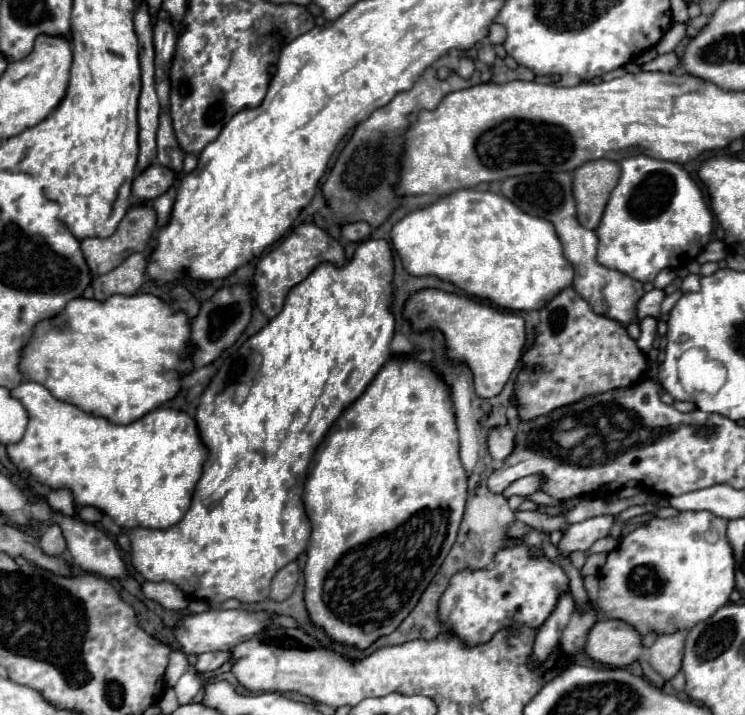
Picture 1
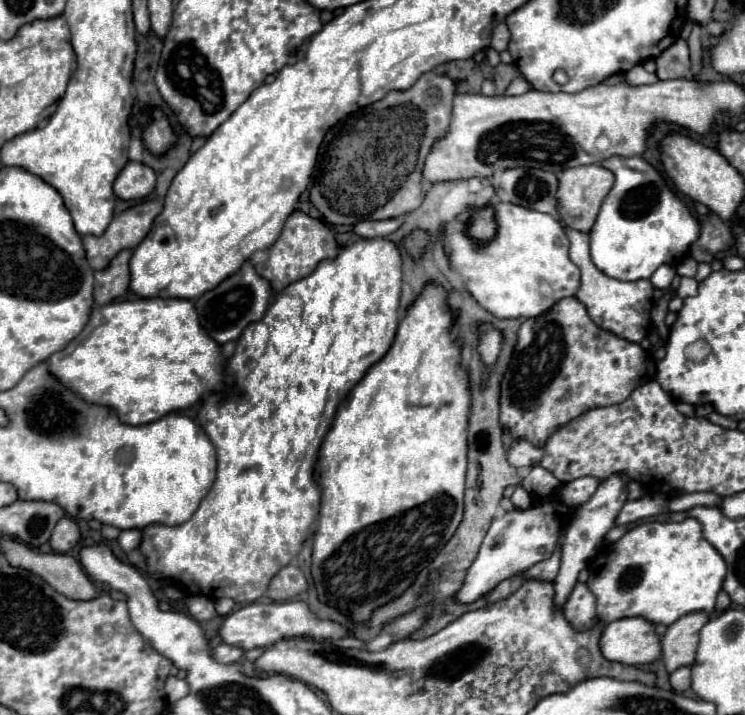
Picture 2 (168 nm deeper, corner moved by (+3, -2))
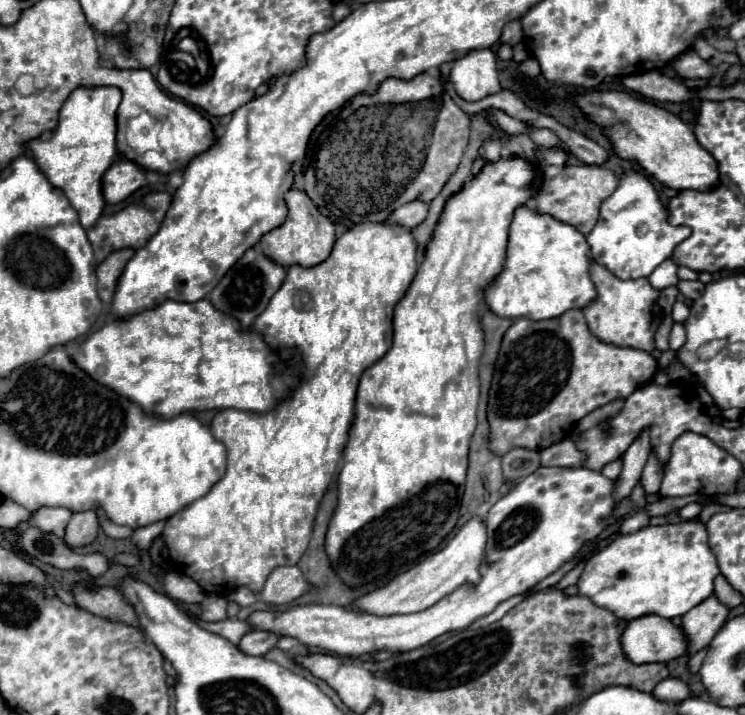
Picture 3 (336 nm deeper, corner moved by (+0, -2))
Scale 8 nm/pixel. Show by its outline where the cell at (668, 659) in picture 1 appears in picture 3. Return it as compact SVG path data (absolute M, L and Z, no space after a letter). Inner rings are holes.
M716 596L706 598L702 604L694 606L682 616L682 632L688 642L688 656L694 656L698 650L706 648L714 638L716 630L724 624L728 608L716 600ZM722 614L722 620L720 620Z

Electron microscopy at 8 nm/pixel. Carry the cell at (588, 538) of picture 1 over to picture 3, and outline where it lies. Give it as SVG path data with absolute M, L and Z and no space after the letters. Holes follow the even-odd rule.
M692 502L692 504L686 504L686 506L678 508L676 514L678 514L682 520L692 520L692 518L696 518L696 516L700 514L700 510L702 510L702 504Z

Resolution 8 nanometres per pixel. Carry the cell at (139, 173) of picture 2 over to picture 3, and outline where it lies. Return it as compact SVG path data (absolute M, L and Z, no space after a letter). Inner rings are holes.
M116 160L102 176L102 192L108 204L118 204L126 200L144 184L146 184L144 170L130 160Z

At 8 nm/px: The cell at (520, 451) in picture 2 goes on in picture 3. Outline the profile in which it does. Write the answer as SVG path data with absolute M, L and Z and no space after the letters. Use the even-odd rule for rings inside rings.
M570 438L540 450L540 466L580 466L582 462L584 454L576 450Z

